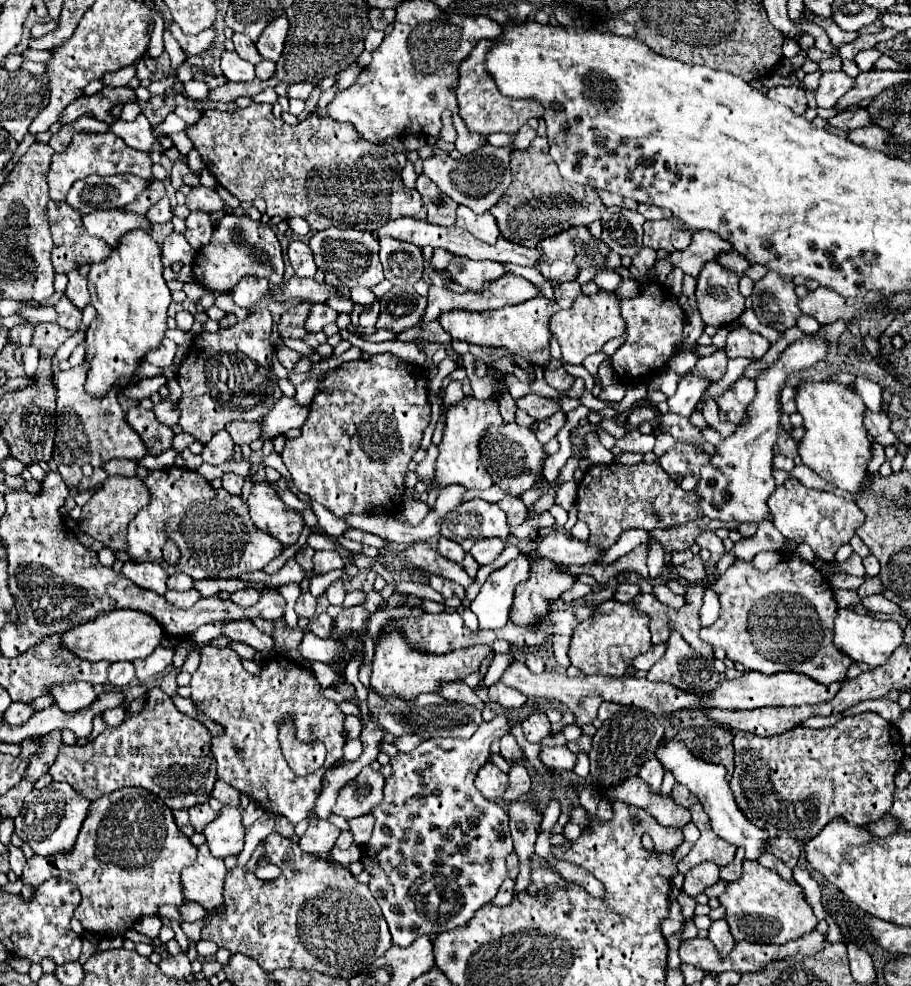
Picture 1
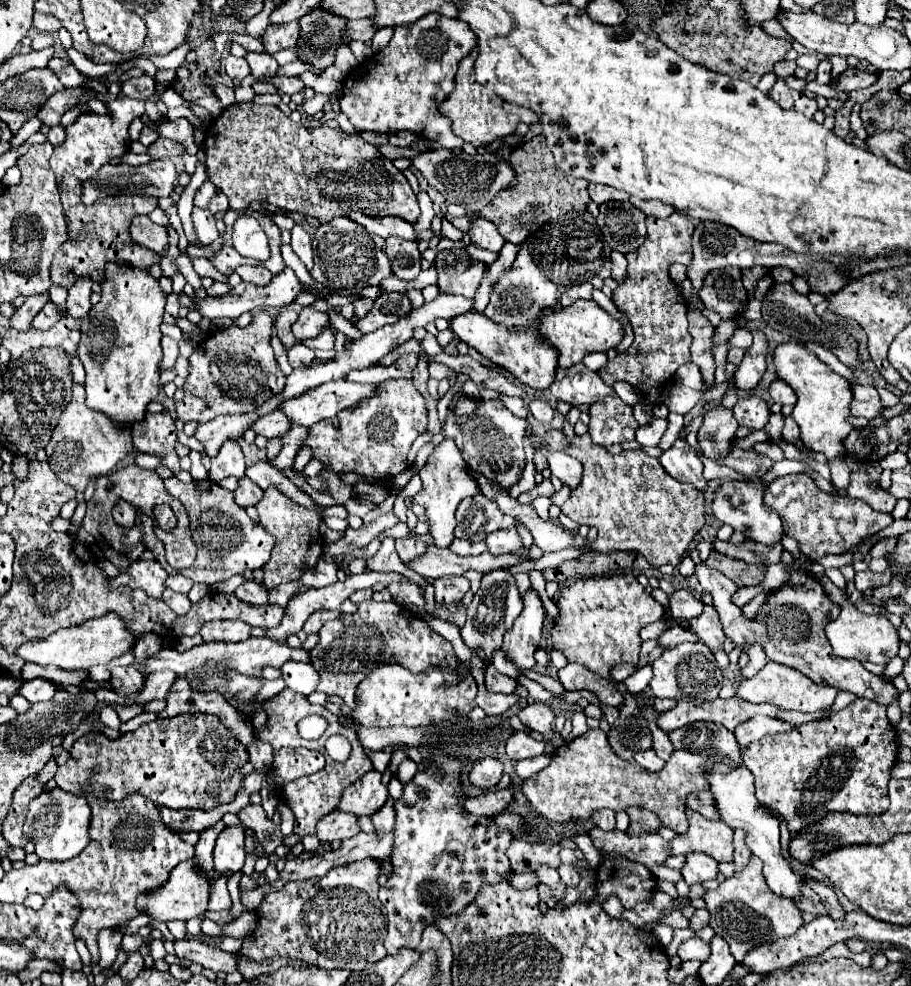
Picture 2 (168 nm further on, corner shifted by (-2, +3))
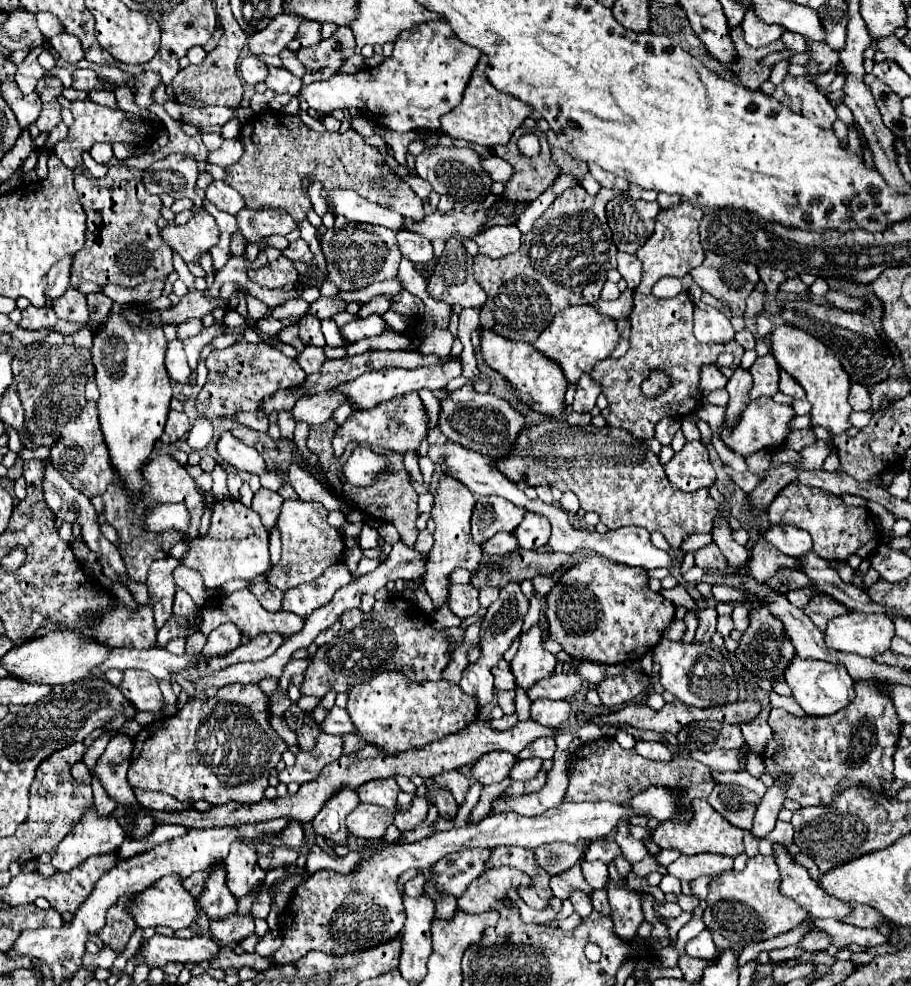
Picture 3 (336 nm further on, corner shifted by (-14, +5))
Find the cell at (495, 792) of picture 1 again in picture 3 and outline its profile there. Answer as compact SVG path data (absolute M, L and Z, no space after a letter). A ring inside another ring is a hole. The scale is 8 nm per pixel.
M492 751L476 761L472 767L472 775L482 785L500 783L504 777L510 775L510 769L514 767L514 755L508 751Z

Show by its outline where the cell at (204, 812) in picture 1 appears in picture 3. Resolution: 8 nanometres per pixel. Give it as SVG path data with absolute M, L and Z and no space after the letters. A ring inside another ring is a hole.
M224 863L212 865L204 885L204 895L200 895L198 903L210 919L226 917L228 913L234 913L238 909L238 899L232 893L228 893Z

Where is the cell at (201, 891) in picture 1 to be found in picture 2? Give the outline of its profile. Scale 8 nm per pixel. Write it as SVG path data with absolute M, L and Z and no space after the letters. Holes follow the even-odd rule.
M188 859L188 861L182 861L180 865L176 865L172 869L168 881L162 887L156 887L152 891L144 891L136 901L136 909L140 913L160 921L160 923L168 923L174 919L190 921L190 919L194 919L206 911L208 897L210 897L208 881L204 881L204 877L200 877L200 873L196 873L196 863L192 859Z

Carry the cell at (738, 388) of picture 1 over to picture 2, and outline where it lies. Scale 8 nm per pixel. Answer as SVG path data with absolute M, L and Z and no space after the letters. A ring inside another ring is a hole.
M748 395L738 399L738 403L734 405L734 415L740 427L748 427L750 431L758 431L764 429L770 417L770 409L768 403L764 399L760 399L758 395Z

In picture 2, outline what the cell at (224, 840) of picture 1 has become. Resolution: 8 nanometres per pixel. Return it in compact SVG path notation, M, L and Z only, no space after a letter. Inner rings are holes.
M226 827L216 839L214 869L218 875L234 875L244 865L244 827Z

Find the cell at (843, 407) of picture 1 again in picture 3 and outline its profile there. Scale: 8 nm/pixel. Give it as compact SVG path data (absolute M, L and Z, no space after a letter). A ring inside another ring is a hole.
M780 325L772 331L772 355L778 361L778 365L790 373L806 391L806 399L812 403L810 411L810 421L812 427L824 427L830 431L830 435L840 435L846 433L852 423L850 423L850 413L852 407L848 403L848 391L850 391L850 375L840 367L840 361L836 355L818 339L814 339L810 333L790 327L790 325Z

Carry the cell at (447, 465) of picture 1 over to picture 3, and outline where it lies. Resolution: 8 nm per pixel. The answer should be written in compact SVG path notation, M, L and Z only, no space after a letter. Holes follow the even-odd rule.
M442 475L438 489L434 493L434 507L432 507L432 519L436 523L436 531L434 531L434 547L430 549L430 557L428 557L428 567L424 573L424 587L428 591L428 595L432 597L436 609L446 603L446 595L448 595L448 573L456 567L464 567L464 569L476 569L482 563L482 551L480 545L472 541L470 535L470 515L474 509L474 495L472 491L468 491L468 487L464 487L464 483L456 483L456 479L448 479L446 475Z

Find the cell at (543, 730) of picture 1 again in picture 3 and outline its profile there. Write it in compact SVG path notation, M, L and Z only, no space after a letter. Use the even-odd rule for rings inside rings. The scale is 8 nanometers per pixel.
M538 699L532 703L532 721L544 727L560 727L570 717L568 701L550 701Z

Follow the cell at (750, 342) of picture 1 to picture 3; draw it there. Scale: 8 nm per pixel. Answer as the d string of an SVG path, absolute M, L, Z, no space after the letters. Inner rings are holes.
M768 353L764 357L758 357L750 369L754 377L754 387L750 389L750 399L758 397L774 397L778 393L778 379L780 379L780 367L776 359Z

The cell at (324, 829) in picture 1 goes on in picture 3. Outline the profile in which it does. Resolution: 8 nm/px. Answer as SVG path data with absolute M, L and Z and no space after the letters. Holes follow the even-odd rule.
M360 803L348 817L346 827L358 839L382 839L386 827L394 821L394 811L378 805Z

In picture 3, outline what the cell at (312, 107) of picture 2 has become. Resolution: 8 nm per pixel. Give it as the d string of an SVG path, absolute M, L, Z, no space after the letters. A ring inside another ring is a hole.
M428 21L420 27L402 31L394 43L394 55L384 59L378 67L360 69L354 75L334 75L332 79L302 87L308 105L320 113L330 113L344 107L356 107L376 125L392 131L424 129L440 131L440 117L462 101L464 87L478 63L480 49L460 43L452 35L452 27L440 21Z

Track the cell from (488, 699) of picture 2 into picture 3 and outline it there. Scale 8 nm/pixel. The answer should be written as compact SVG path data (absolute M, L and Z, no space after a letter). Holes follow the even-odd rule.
M562 673L562 675L552 675L546 679L536 681L536 685L532 685L528 689L528 699L536 701L536 699L568 699L572 695L576 695L582 687L582 677L574 675L574 673Z

